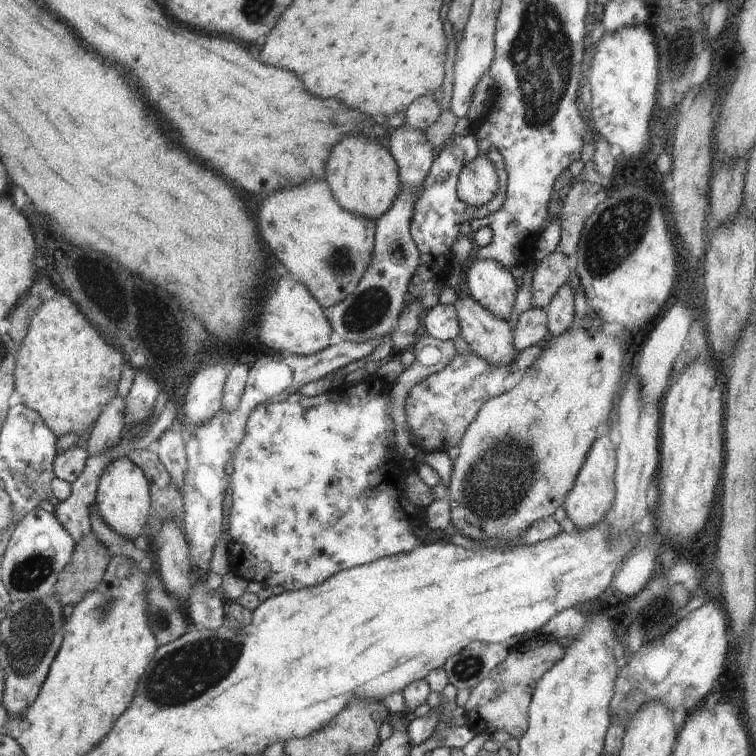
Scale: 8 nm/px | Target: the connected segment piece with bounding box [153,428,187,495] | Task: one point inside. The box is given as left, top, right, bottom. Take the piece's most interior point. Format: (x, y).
(170, 447)

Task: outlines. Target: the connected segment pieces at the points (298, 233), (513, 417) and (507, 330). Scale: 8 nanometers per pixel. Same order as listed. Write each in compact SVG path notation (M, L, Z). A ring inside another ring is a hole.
M308 180L302 186L284 188L262 202L258 218L260 234L272 254L288 272L300 276L323 309L348 298L371 263L375 245L375 221L344 210L326 182Z
M594 315L592 319L589 316L584 319L576 320L576 328L570 328L564 335L548 339L544 344L544 350L541 357L536 360L532 368L524 374L521 381L509 391L506 391L499 397L490 399L482 405L479 414L476 415L474 422L468 426L464 436L459 444L459 455L454 462L451 481L448 484L447 498L450 504L451 521L458 533L468 536L473 541L488 541L489 539L506 541L508 544L514 540L520 539L525 532L540 519L554 516L554 512L563 506L565 498L572 490L577 480L578 473L586 461L588 451L593 442L601 435L603 430L612 423L615 407L618 397L622 391L622 385L625 381L626 365L622 362L622 348L619 341L614 336L607 337L602 333L602 322Z
M470 295L459 296L454 306L459 318L460 335L468 343L470 351L492 366L510 368L516 362L519 353L514 346L510 324L504 319L496 318Z

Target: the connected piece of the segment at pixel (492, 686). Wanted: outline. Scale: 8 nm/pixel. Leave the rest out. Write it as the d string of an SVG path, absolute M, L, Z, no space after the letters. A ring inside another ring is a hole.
M531 636L510 647L504 662L501 662L489 675L471 688L465 709L465 725L469 734L506 731L512 738L520 738L529 727L529 704L537 682L557 662L564 658L565 648L556 638Z

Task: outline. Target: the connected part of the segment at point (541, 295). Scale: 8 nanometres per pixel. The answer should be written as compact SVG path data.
M558 250L539 261L533 270L532 306L545 310L556 291L568 284L569 278L568 257Z

